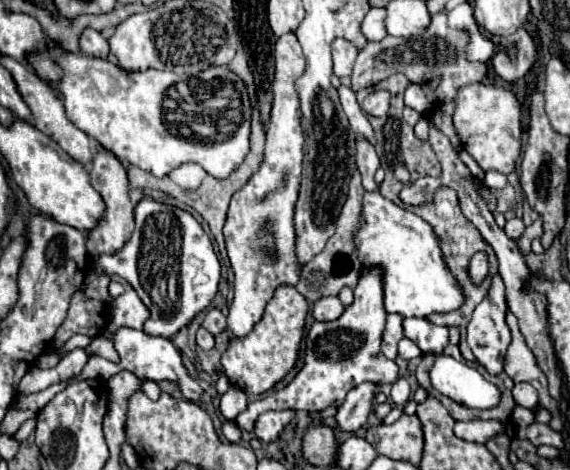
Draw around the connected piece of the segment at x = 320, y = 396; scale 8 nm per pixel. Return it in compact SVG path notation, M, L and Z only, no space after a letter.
M365 266L355 286L355 302L345 308L341 318L335 322L315 322L307 334L305 366L283 390L247 404L247 408L235 418L235 424L247 432L253 430L259 414L269 410L325 410L333 402L341 404L345 394L363 384L393 384L397 376L397 364L381 352L381 336L385 330L385 306L383 306L383 268Z

